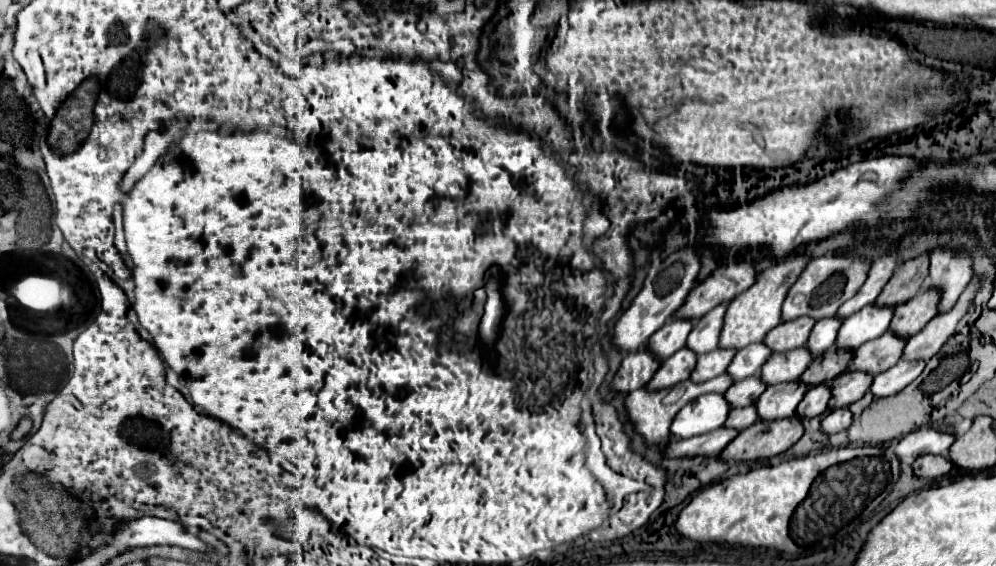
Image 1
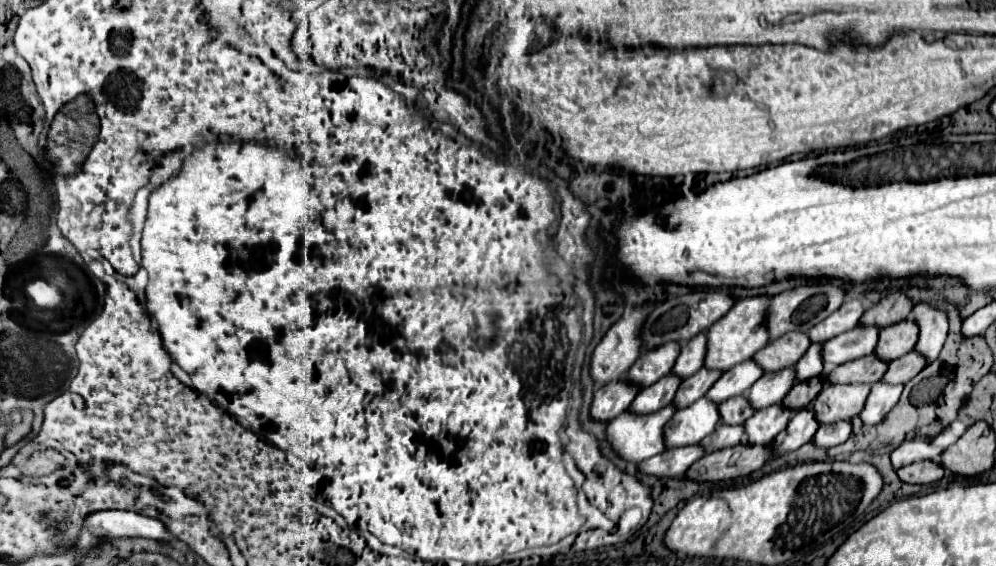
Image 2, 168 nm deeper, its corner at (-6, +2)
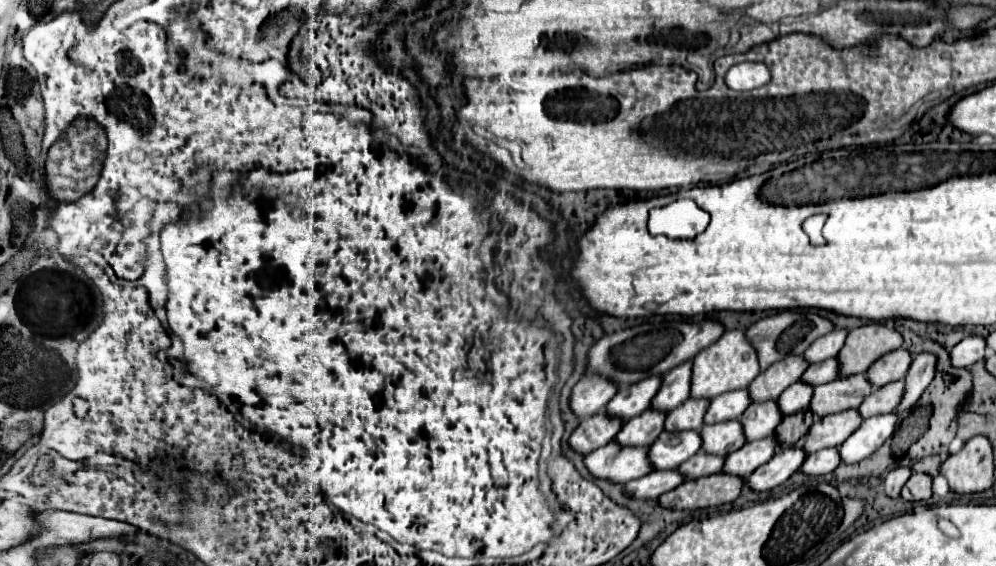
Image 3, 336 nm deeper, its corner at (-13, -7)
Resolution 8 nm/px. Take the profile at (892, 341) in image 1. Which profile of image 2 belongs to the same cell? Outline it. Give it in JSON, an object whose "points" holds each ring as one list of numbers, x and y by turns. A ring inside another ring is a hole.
{"points":[[871,354,871,356,845,362,833,368,831,372,823,374,823,378,829,384,873,384,881,380,885,370,887,370,887,364]]}

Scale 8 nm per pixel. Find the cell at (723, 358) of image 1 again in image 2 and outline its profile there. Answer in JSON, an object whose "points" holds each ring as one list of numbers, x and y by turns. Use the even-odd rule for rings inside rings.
{"points":[[701,368,691,378,685,378,679,384,679,390,677,390,675,398,673,398,673,406,677,410,681,410,685,406,691,406,695,400,699,400,699,398,703,398,707,394,707,390,713,386,713,382,719,376,721,376,719,370,705,370,705,368]]}

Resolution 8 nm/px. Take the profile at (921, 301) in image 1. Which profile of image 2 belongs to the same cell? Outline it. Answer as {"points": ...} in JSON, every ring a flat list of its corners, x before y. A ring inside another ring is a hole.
{"points":[[903,320,899,324,887,326,879,332,875,356,879,356,881,360,887,360,887,362,901,358,903,354,913,350,917,336,919,336,919,328,911,320]]}

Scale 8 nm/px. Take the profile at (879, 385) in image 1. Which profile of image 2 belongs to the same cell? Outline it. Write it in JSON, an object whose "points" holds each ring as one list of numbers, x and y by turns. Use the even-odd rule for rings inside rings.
{"points":[[875,382,871,386,871,394,865,402,863,412,859,414,863,426,875,426,879,424,887,412,897,404,899,396,903,392,903,384,885,384,885,382]]}

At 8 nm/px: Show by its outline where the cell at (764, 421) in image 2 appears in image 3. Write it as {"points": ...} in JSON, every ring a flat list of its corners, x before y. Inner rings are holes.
{"points":[[776,435,758,439,758,441,750,441,726,457,722,471,728,471,728,473,740,475,740,477,750,477,750,473,754,473,754,469,758,469,760,465,770,461,770,457,774,457,778,447,780,447,780,441]]}

